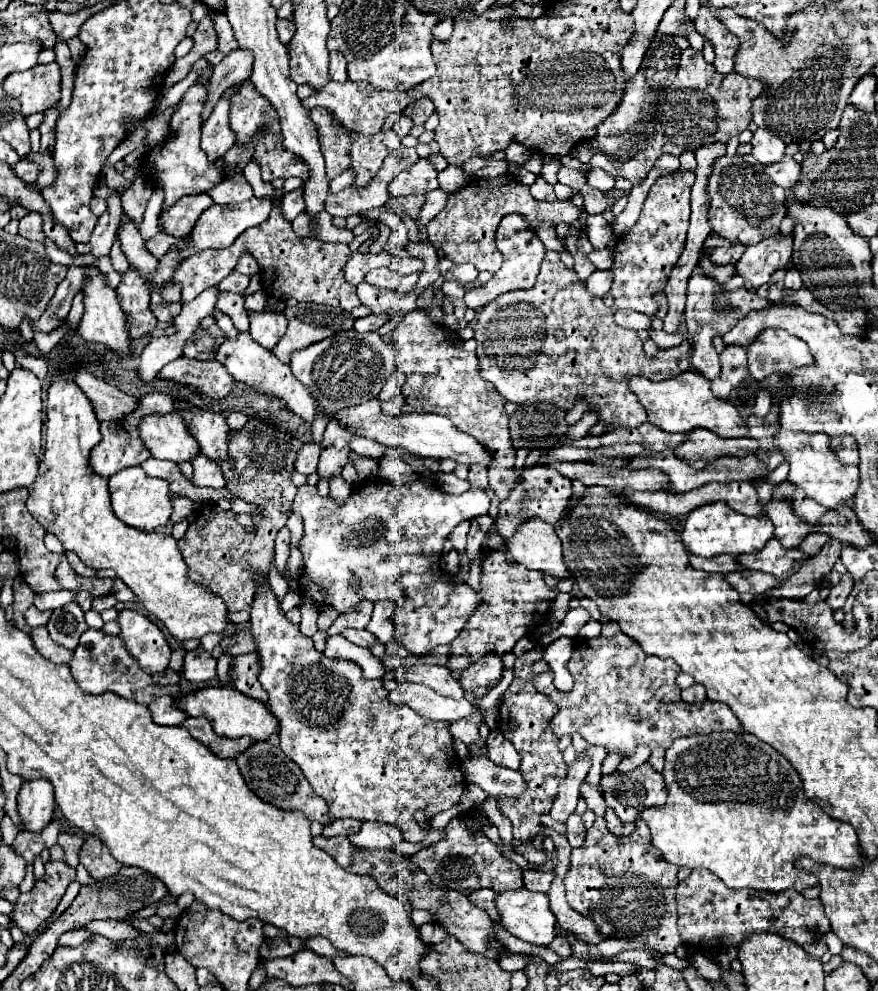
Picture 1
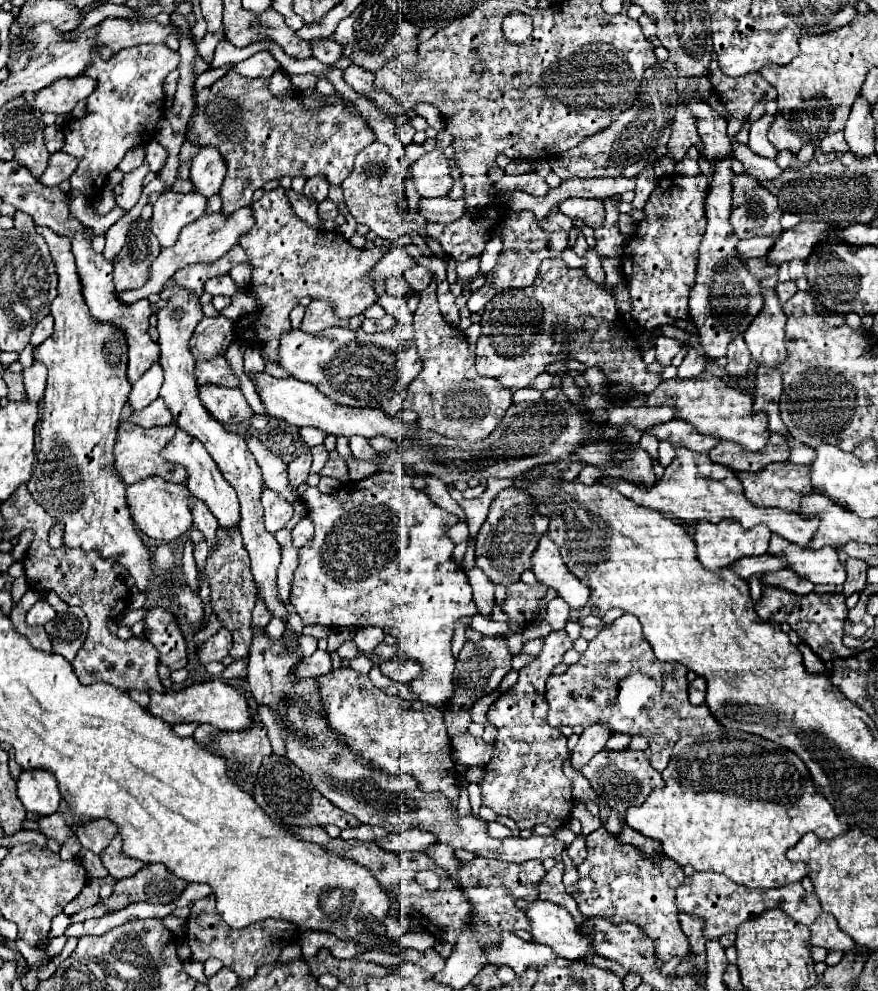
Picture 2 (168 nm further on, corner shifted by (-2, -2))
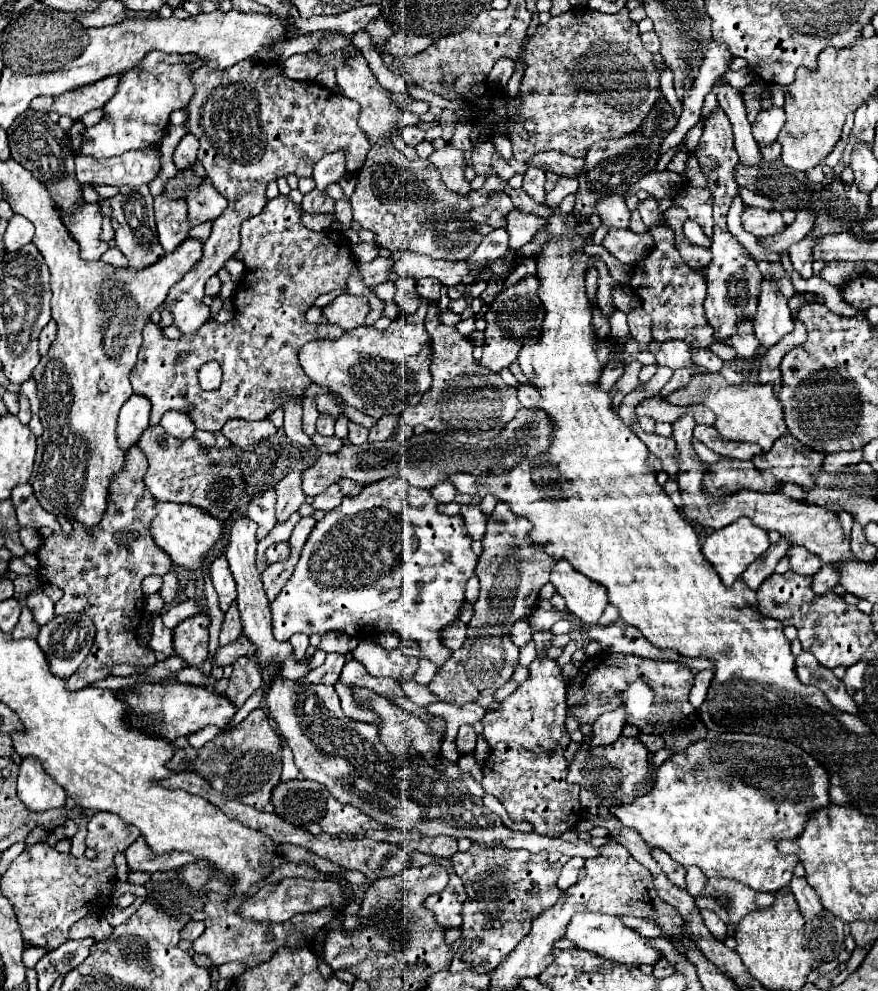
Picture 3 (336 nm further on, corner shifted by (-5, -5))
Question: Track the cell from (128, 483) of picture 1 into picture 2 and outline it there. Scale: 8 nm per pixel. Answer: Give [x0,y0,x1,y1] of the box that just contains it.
[126,478,194,542]

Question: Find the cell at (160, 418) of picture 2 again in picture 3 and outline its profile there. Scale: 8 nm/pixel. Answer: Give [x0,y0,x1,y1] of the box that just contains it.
[161,411,195,439]

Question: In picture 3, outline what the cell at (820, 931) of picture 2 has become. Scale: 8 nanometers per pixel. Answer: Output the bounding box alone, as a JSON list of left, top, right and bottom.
[791,877,825,921]

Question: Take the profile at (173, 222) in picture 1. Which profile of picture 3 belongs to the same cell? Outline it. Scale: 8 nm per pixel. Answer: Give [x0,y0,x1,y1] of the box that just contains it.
[155,195,191,253]

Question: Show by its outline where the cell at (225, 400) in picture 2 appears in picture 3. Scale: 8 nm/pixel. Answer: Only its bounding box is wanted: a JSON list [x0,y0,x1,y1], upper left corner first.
[221,419,275,447]

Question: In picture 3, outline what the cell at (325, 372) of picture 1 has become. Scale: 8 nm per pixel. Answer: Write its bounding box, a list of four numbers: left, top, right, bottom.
[299,305,431,419]

